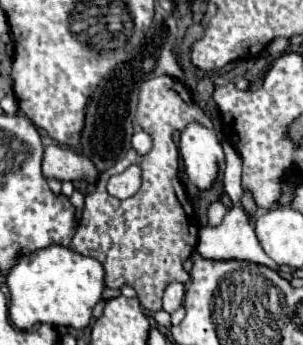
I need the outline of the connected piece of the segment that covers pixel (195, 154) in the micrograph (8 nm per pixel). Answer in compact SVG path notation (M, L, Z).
M189 123L181 131L179 153L185 165L185 173L199 189L209 189L217 177L217 165L225 161L223 147L215 137L215 131L203 123Z

